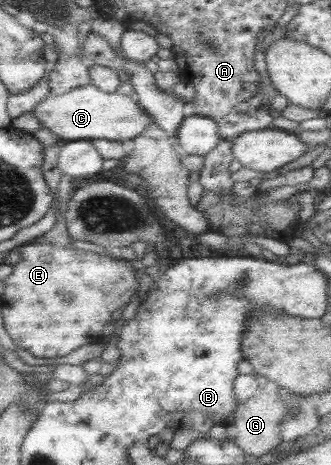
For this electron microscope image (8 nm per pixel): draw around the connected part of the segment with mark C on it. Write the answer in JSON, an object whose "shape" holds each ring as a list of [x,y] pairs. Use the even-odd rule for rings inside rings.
{"shape":[[[91,84],[69,90],[55,96],[48,94],[31,110],[43,129],[50,130],[55,136],[67,141],[109,140],[115,142],[131,141],[143,134],[153,119],[145,115],[136,98],[123,94],[105,93]]]}

